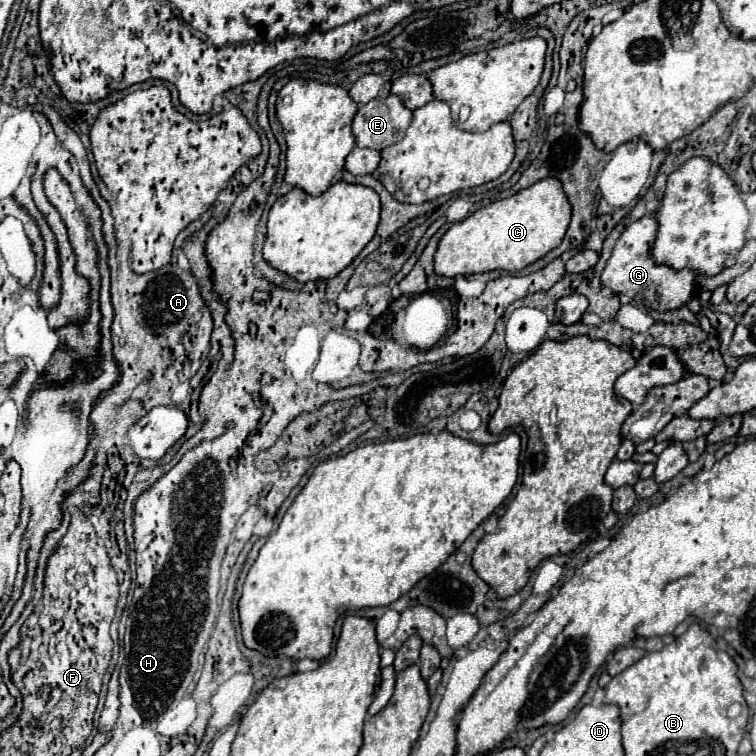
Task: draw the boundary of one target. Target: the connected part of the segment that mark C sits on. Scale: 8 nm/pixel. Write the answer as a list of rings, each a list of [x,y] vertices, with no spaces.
[[[546,177],[516,195],[494,201],[492,205],[468,215],[464,221],[450,225],[434,253],[434,271],[442,277],[456,277],[496,269],[524,269],[560,245],[570,223],[570,211],[560,181]]]

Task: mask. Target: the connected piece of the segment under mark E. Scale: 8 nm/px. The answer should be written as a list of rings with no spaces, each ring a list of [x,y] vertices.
[[[396,95],[376,97],[374,101],[360,105],[352,121],[356,145],[382,151],[384,147],[402,141],[410,117],[412,111],[406,109]]]

